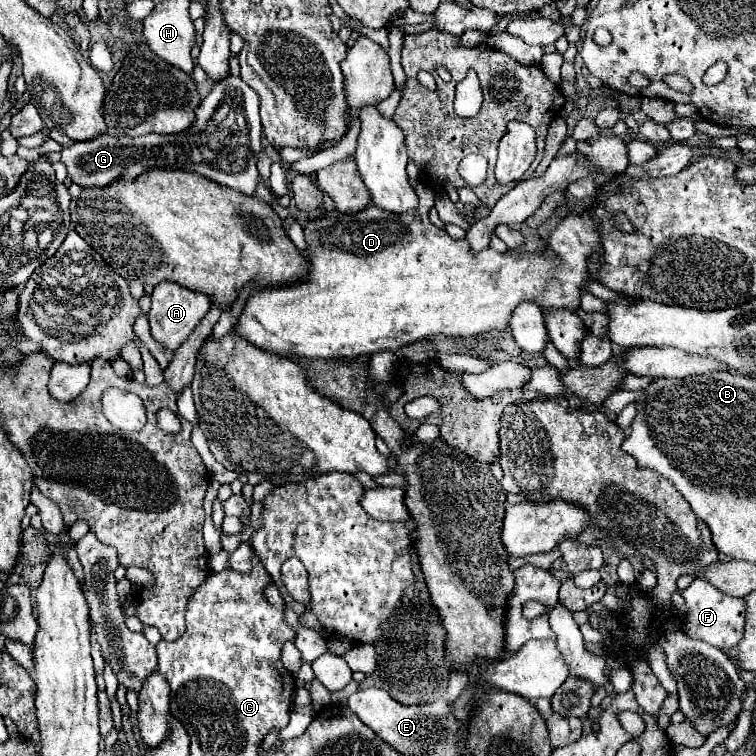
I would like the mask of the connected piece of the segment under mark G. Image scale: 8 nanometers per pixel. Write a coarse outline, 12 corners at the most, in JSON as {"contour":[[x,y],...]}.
{"contour":[[227,77],[181,133],[79,141],[71,181],[185,169],[255,195],[259,97]]}

